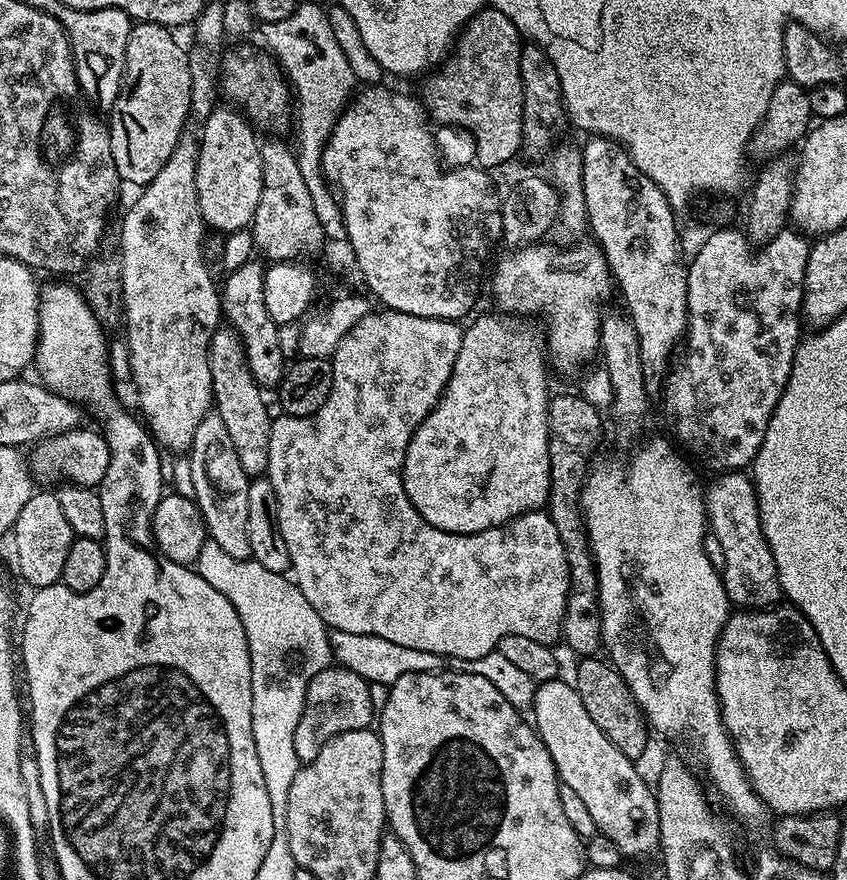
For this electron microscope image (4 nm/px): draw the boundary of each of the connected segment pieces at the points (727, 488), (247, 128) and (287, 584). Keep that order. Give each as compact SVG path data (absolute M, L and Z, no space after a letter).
M728 470L720 474L720 477L712 485L707 485L704 493L704 511L708 517L710 535L718 538L718 543L722 545L722 554L726 558L722 575L729 601L740 610L767 610L773 607L781 599L782 593L776 577L774 554L770 554L766 534L762 534L756 487L752 484L751 475L740 470Z
M216 106L210 116L203 120L198 135L200 153L196 159L196 185L198 186L198 206L202 210L202 218L209 229L217 228L220 234L239 232L247 229L254 218L254 210L258 210L258 198L262 198L262 154L261 141L256 140L257 129L248 123L243 111L235 107Z
M205 540L196 559L194 570L200 577L214 586L238 611L246 630L247 648L251 658L251 702L256 708L268 708L268 712L280 712L284 720L300 720L304 713L305 696L309 683L333 661L332 648L329 646L330 630L322 622L310 602L297 585L283 573L270 571L254 559L236 559L230 556L218 542Z

